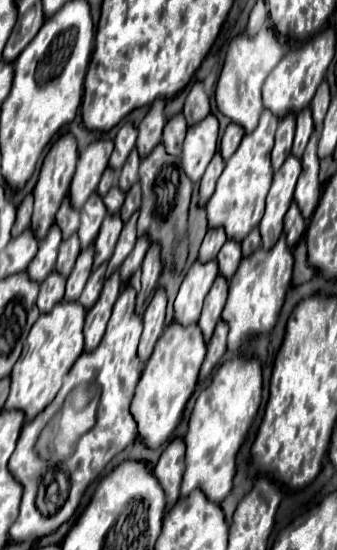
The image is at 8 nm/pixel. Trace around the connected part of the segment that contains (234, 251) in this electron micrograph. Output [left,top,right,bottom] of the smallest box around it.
[218,240,242,280]

